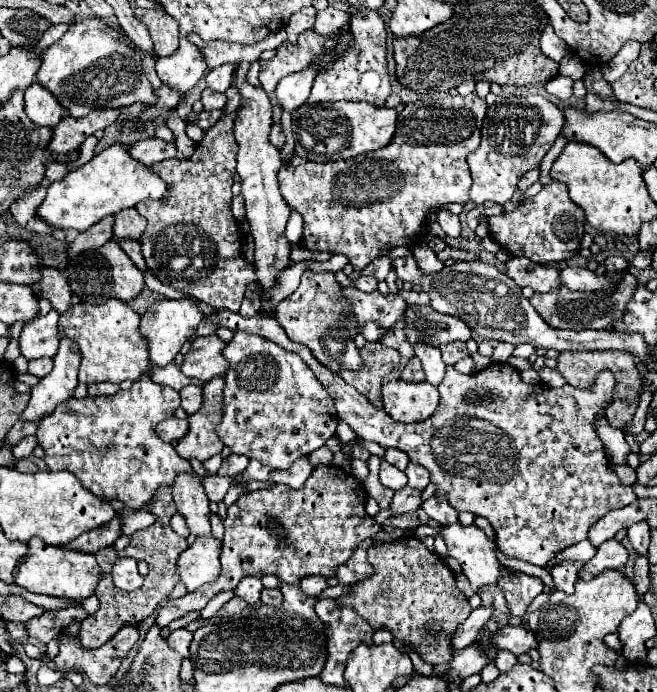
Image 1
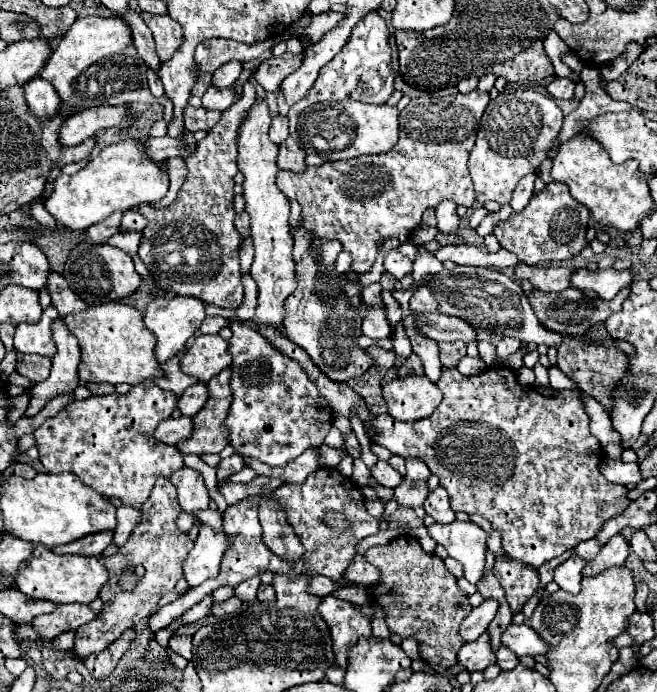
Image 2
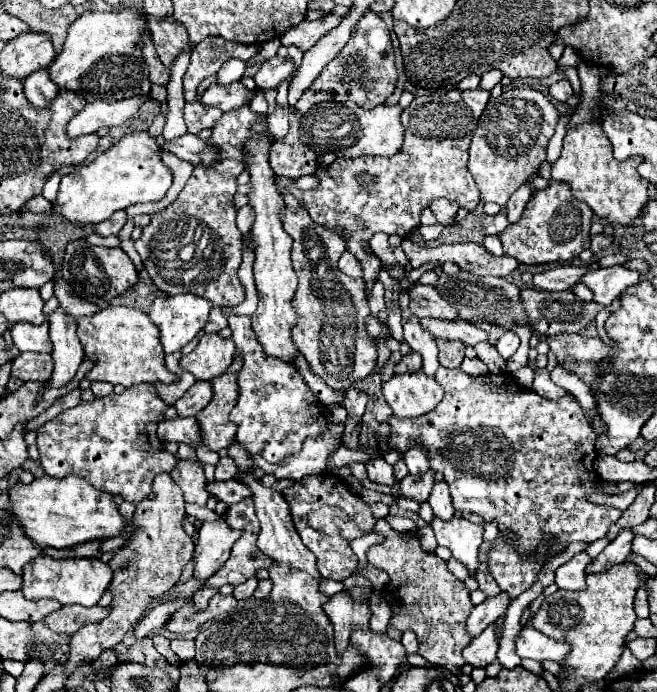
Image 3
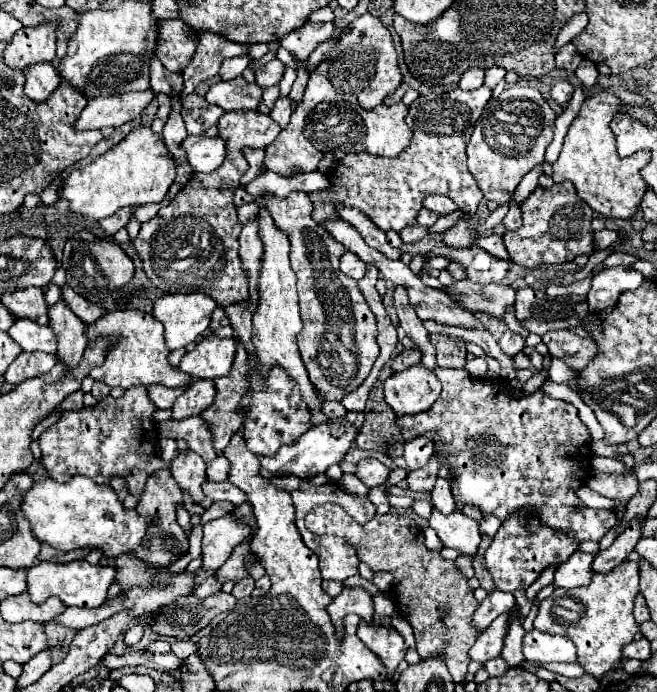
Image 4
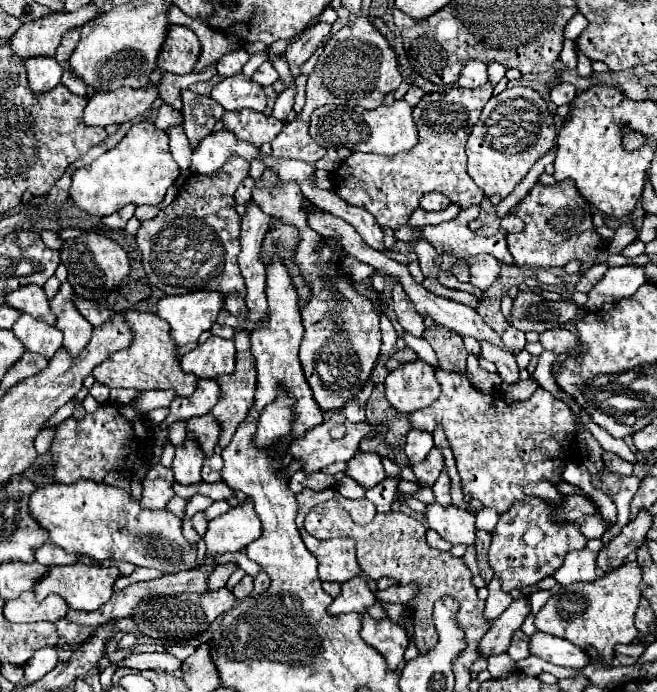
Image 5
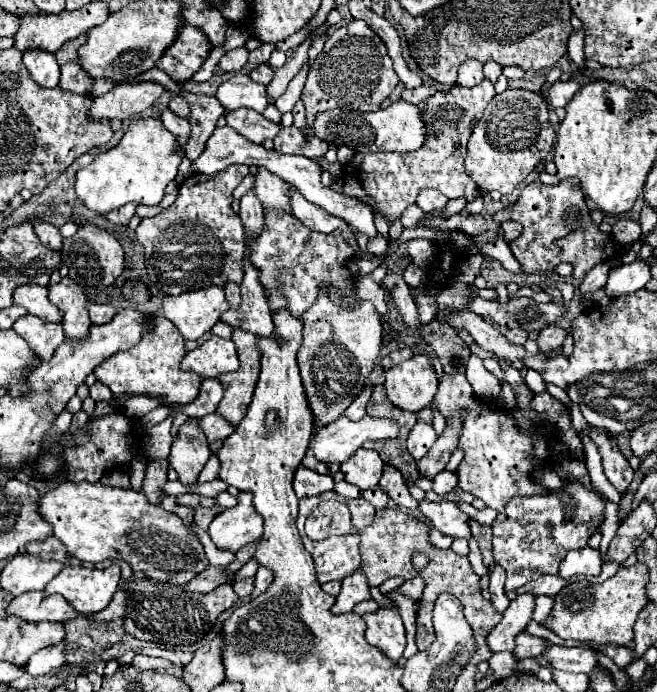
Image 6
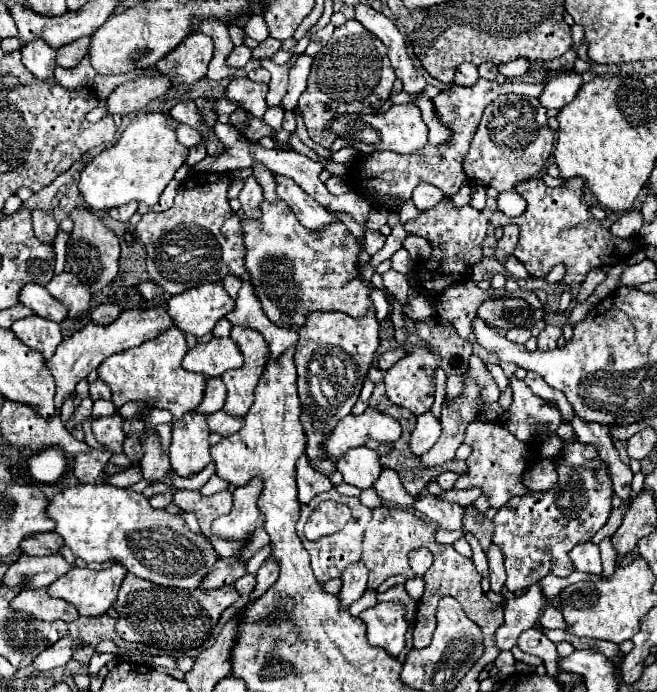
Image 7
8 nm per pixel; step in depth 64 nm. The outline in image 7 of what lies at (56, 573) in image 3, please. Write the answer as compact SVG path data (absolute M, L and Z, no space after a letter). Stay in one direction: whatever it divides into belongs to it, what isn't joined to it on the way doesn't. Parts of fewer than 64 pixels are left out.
M114 564L106 570L72 568L48 586L48 594L76 606L82 616L102 616L114 604L126 568Z

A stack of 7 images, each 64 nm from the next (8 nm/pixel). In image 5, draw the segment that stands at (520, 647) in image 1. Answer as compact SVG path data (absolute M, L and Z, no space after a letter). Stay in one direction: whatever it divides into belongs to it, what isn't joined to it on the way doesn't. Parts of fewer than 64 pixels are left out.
M542 632L530 636L530 654L558 666L582 668L588 664L588 656L570 640L560 640L556 636L548 636Z

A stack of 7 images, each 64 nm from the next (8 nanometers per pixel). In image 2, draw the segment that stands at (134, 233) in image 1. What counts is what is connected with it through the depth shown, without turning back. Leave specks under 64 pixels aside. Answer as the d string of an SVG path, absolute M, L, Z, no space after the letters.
M132 210L124 212L122 222L120 222L120 232L142 232L146 228L148 220L142 218L140 214L134 214Z

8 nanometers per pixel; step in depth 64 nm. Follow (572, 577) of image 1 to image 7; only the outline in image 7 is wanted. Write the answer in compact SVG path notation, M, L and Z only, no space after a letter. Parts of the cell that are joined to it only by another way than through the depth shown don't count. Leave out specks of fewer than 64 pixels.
M586 542L578 544L570 550L570 560L574 570L578 572L588 572L588 574L602 574L602 564L600 564L600 550L596 544Z

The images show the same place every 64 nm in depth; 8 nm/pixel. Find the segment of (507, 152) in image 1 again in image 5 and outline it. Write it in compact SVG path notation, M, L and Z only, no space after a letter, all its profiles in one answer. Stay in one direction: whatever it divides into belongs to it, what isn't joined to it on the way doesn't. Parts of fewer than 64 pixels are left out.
M506 88L502 94L488 100L480 120L472 128L466 142L468 174L486 196L498 194L500 198L506 198L528 174L528 170L554 146L554 140L554 116L542 96L532 88Z

